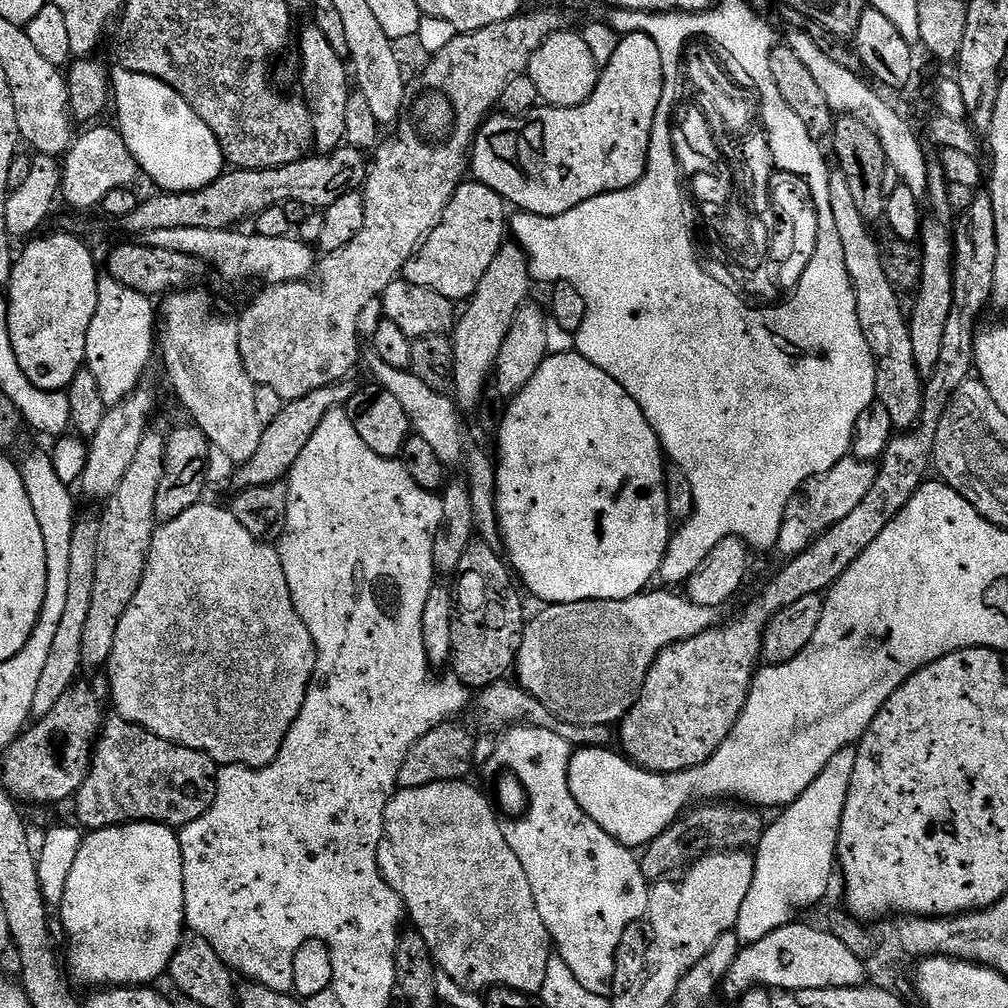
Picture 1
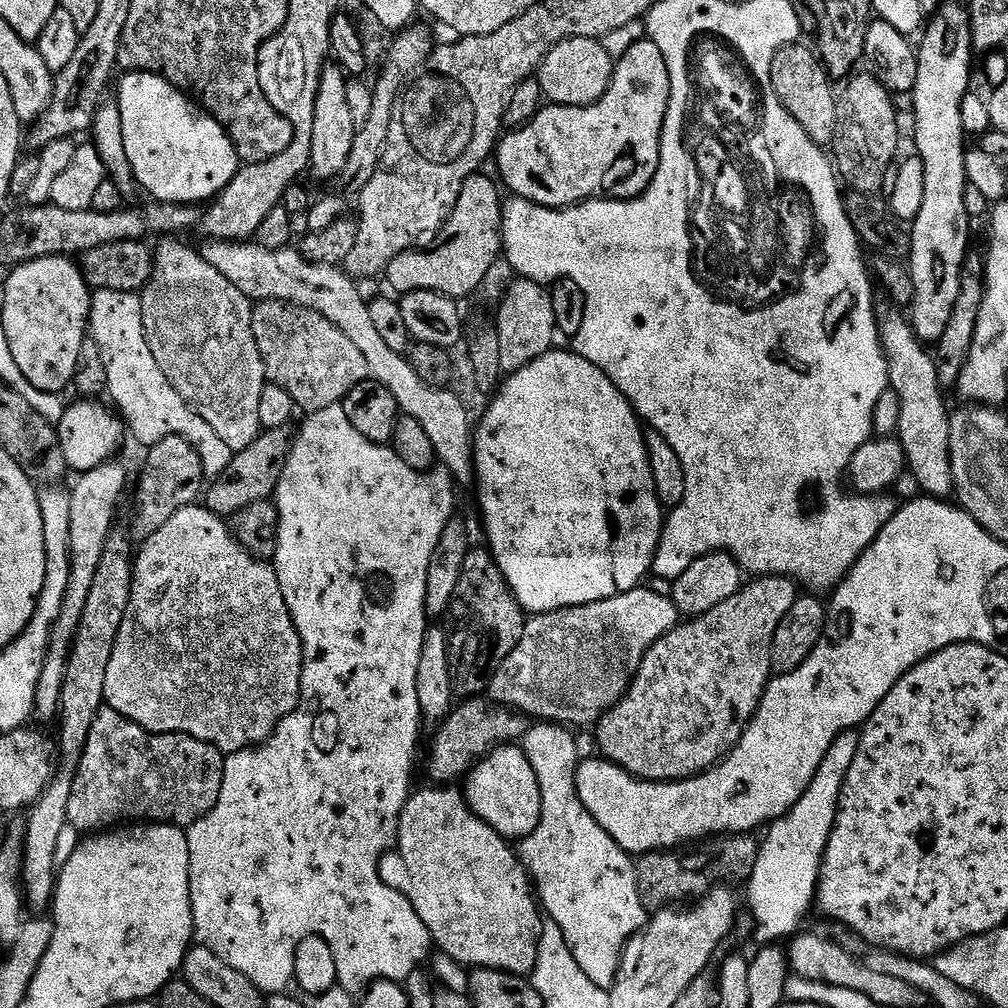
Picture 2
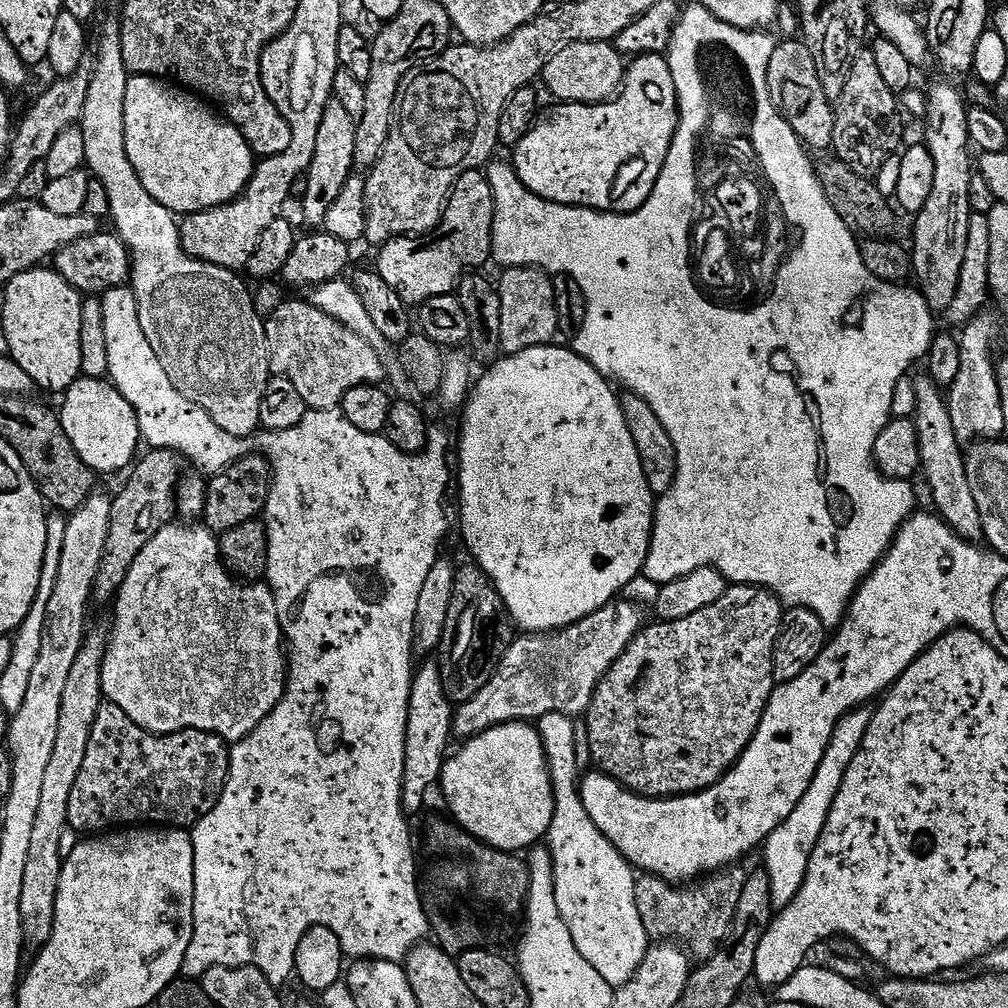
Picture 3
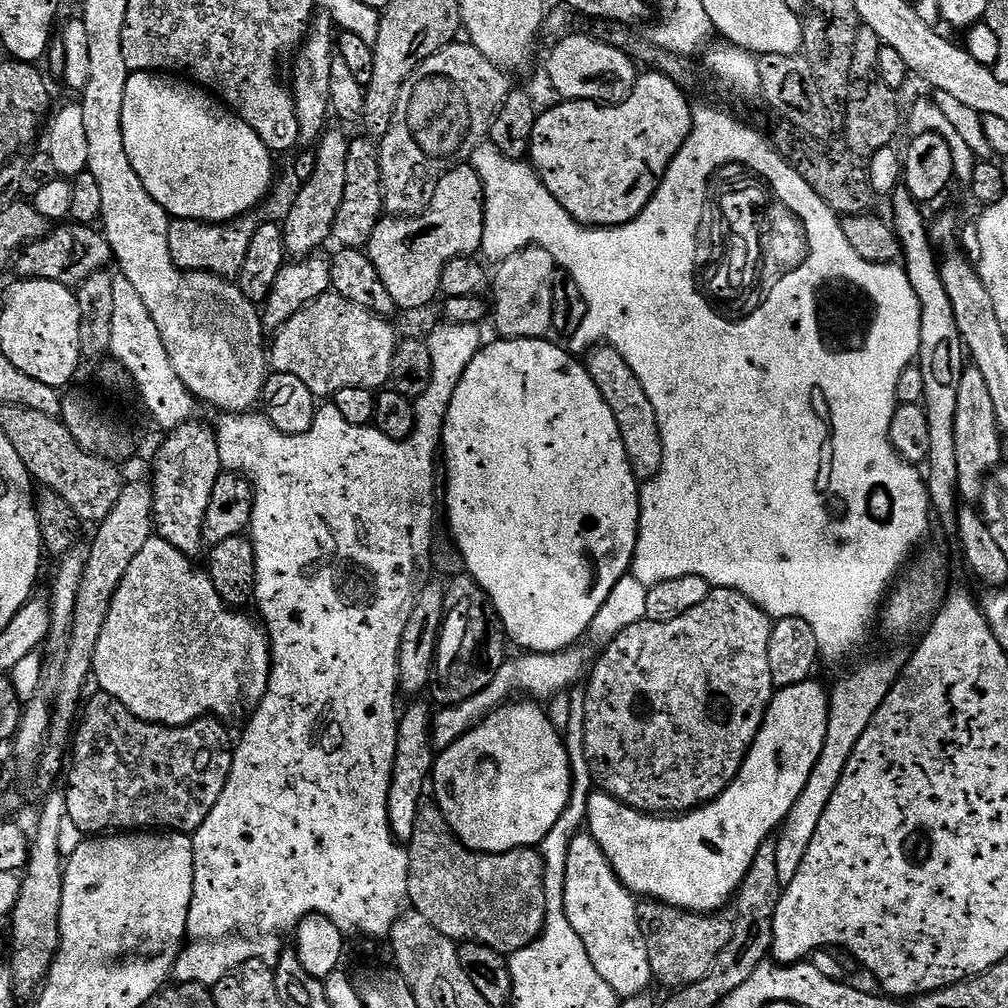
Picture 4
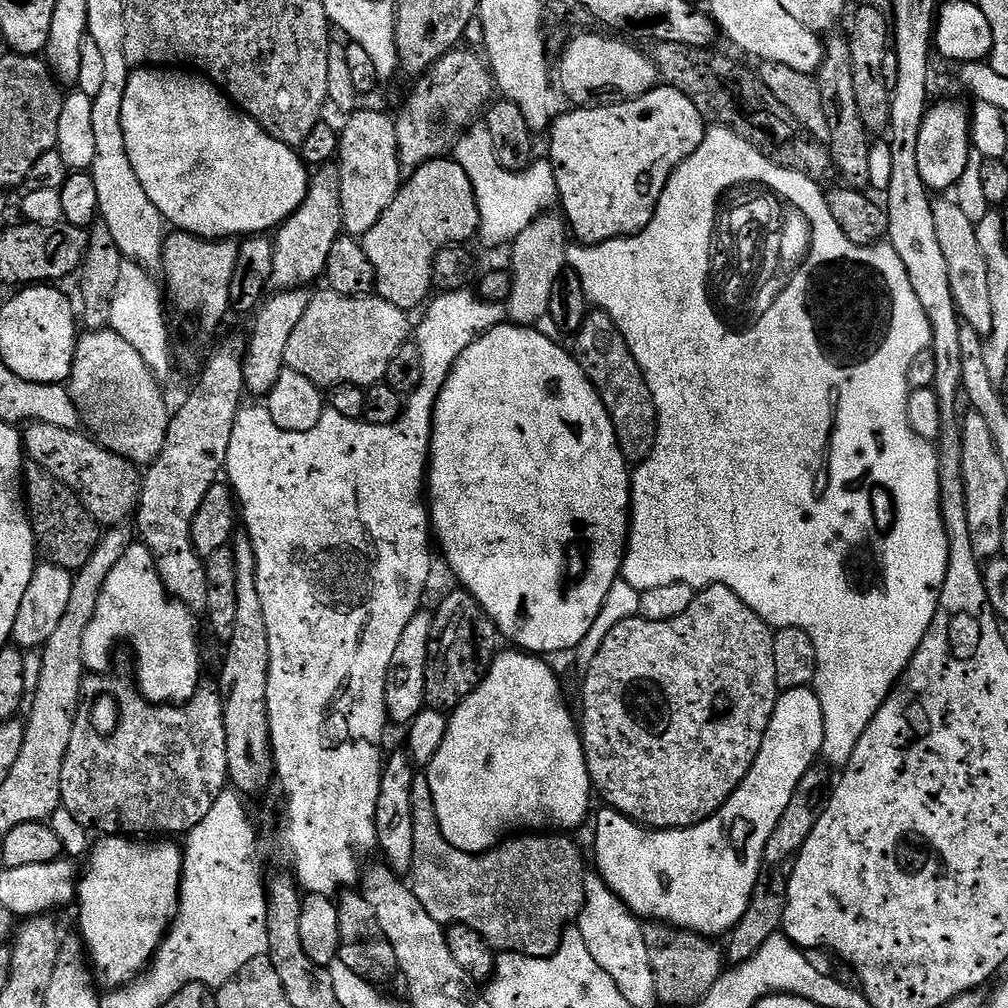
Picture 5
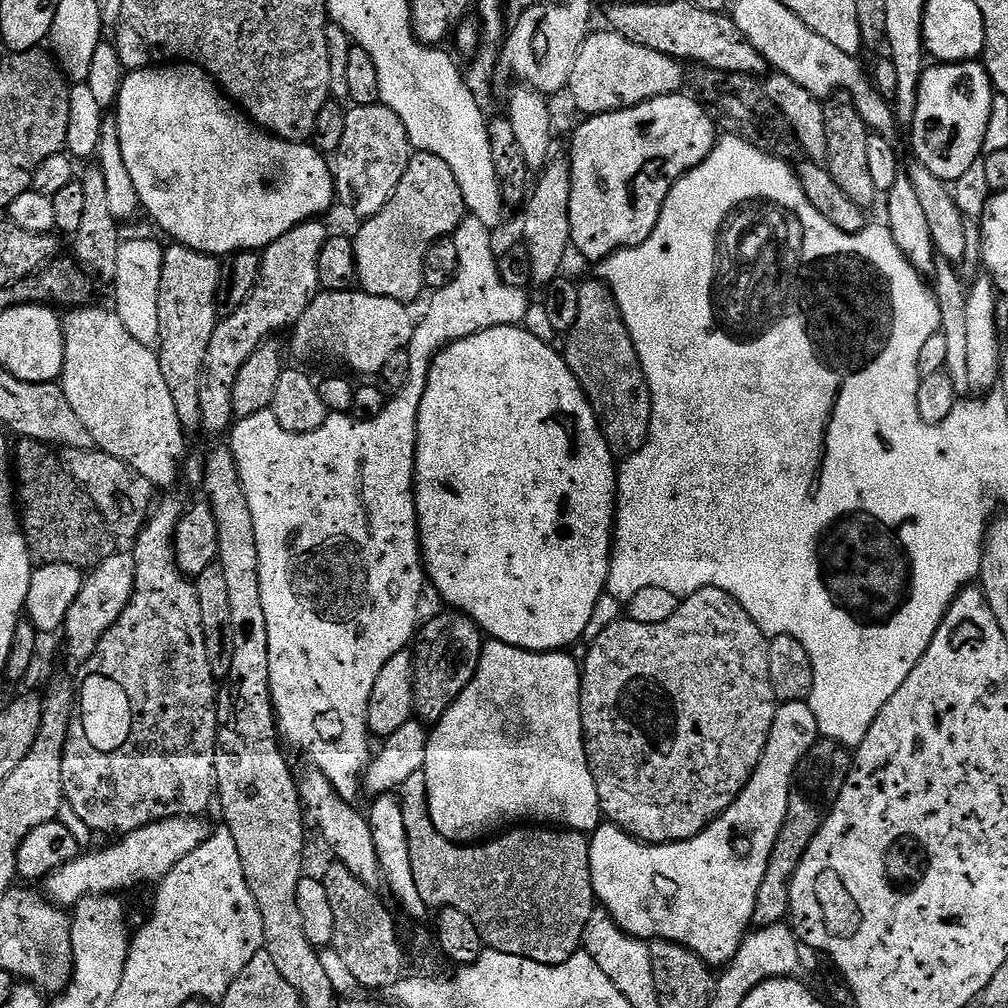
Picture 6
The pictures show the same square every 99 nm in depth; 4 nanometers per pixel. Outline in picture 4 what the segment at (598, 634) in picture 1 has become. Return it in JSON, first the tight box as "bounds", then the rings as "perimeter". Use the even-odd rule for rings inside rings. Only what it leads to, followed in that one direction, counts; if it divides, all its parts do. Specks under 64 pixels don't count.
{"bounds":[432,646,590,753],"perimeter":[[[580,646],[563,648],[561,652],[529,652],[516,654],[513,658],[505,659],[504,665],[494,674],[490,686],[474,698],[466,698],[461,704],[445,704],[432,717],[432,746],[437,753],[442,753],[458,738],[462,738],[469,730],[480,723],[485,716],[501,704],[511,701],[517,694],[527,694],[540,702],[547,702],[560,692],[568,692],[573,685],[579,685],[585,679],[590,668],[590,656],[580,649]],[[516,692],[516,693],[515,693]],[[529,692],[529,693],[528,693]],[[537,696],[537,697],[536,697]]]}

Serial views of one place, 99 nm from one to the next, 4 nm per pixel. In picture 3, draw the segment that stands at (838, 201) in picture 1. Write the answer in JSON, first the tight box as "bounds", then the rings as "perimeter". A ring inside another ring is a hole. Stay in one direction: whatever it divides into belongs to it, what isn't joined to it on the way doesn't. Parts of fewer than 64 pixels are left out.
{"bounds":[915,374,984,542],"perimeter":[[[921,374],[915,377],[916,385],[916,429],[918,430],[918,450],[920,451],[920,472],[928,483],[932,495],[931,507],[953,532],[962,540],[980,542],[984,540],[982,520],[978,514],[978,504],[970,491],[966,478],[964,452],[960,439],[954,434],[954,422],[950,422],[950,410],[945,393],[933,382],[932,377]]]}

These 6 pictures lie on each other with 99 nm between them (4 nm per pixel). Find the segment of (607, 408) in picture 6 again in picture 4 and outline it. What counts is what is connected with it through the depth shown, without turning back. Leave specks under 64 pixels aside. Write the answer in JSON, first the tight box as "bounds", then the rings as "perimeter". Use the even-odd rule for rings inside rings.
{"bounds":[582,343,662,480],"perimeter":[[[605,343],[589,348],[582,363],[590,378],[594,378],[594,386],[602,390],[606,406],[610,406],[610,411],[614,413],[614,422],[618,422],[618,430],[622,434],[622,446],[626,446],[626,458],[630,458],[637,480],[654,479],[658,470],[662,470],[662,434],[658,430],[658,414],[654,414],[650,398],[646,398],[646,390],[642,390],[638,374],[630,370],[630,362],[626,362],[616,348]]]}

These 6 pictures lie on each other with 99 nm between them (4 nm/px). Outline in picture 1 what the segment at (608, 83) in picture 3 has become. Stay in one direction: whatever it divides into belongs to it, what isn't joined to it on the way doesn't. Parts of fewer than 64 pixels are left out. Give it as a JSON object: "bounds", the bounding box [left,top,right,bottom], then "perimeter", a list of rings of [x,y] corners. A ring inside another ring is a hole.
{"bounds":[526,31,601,108],"perimeter":[[[579,31],[555,32],[538,50],[534,50],[534,58],[530,58],[526,75],[538,86],[538,94],[545,105],[554,108],[573,108],[584,104],[590,94],[594,94],[596,84],[600,81],[601,69],[590,54],[590,49],[583,41]]]}

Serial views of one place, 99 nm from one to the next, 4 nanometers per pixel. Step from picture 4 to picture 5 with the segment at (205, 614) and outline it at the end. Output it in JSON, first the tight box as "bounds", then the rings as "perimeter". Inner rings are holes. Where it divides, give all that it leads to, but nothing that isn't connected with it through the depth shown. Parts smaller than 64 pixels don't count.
{"bounds":[82,542,204,704],"perimeter":[[[134,542],[126,550],[122,562],[118,562],[118,566],[110,570],[106,586],[102,586],[102,594],[98,594],[94,618],[90,618],[86,634],[82,634],[82,662],[89,673],[107,673],[111,669],[108,667],[112,664],[112,651],[125,640],[136,651],[135,683],[140,695],[152,704],[184,704],[194,698],[194,694],[202,686],[200,671],[204,668],[204,660],[200,657],[200,628],[196,625],[196,620],[197,613],[182,601],[172,599],[164,589],[164,583],[156,569],[156,560],[147,546],[142,542]]]}

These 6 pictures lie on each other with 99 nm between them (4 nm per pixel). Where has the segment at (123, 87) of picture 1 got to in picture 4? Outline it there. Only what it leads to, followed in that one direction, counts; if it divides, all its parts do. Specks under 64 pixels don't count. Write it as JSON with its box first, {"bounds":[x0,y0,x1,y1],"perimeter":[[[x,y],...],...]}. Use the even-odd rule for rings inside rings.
{"bounds":[122,72,274,224],"perimeter":[[[133,72],[129,75],[126,82],[126,94],[122,105],[122,136],[125,138],[126,154],[129,155],[130,163],[134,166],[134,171],[138,178],[142,178],[142,186],[162,206],[169,217],[177,220],[205,220],[207,224],[223,224],[226,220],[234,220],[238,216],[247,216],[268,196],[268,191],[272,188],[272,160],[274,153],[242,122],[242,118],[237,116],[227,104],[221,102],[211,92],[200,87],[199,84],[187,79],[181,78],[176,74],[165,74],[163,72]]]}

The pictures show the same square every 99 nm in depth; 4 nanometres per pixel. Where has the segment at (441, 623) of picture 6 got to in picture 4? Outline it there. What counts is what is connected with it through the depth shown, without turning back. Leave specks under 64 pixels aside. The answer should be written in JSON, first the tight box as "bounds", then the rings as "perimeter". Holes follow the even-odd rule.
{"bounds":[430,574,506,705],"perimeter":[[[467,574],[454,577],[452,585],[449,583],[446,588],[444,625],[440,627],[440,643],[436,646],[436,662],[430,685],[430,693],[437,700],[437,705],[461,704],[466,702],[466,698],[474,698],[474,694],[486,690],[494,674],[498,674],[498,670],[504,665],[504,644],[506,645],[504,624],[482,586],[478,586],[478,582]]]}

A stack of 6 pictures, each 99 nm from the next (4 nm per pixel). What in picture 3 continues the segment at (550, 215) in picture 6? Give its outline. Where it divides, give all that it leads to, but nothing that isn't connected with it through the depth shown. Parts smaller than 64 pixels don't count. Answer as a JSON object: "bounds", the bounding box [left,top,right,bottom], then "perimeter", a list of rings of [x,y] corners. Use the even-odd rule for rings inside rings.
{"bounds":[499,268,560,354],"perimeter":[[[506,268],[499,274],[501,349],[511,354],[553,343],[557,339],[555,336],[560,332],[558,310],[554,302],[553,277],[539,268]]]}

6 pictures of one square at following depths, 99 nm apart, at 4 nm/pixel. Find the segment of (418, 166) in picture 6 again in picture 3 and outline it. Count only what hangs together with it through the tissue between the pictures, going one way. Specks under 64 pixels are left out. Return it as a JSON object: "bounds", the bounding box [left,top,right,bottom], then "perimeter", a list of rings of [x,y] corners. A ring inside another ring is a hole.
{"bounds":[374,171,494,306],"perimeter":[[[483,171],[462,174],[444,206],[444,217],[435,232],[427,238],[398,236],[379,245],[380,257],[374,264],[386,286],[409,306],[419,306],[430,298],[451,296],[469,270],[483,269],[492,254],[494,226],[494,194]]]}

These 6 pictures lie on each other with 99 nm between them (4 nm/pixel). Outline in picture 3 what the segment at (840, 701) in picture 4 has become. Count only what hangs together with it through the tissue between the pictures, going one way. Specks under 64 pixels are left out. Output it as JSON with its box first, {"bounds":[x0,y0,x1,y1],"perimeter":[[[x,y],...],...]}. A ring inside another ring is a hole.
{"bounds":[762,707,872,910],"perimeter":[[[863,707],[847,712],[836,723],[834,734],[830,738],[830,746],[826,746],[822,754],[822,762],[818,762],[818,770],[814,770],[814,778],[806,794],[802,794],[802,802],[794,806],[794,814],[790,814],[790,818],[786,818],[786,822],[782,822],[764,841],[762,870],[768,875],[770,882],[773,909],[779,910],[790,906],[798,890],[802,890],[802,882],[810,866],[810,854],[814,854],[814,846],[818,846],[818,838],[822,838],[822,830],[826,826],[830,806],[834,806],[834,798],[842,786],[842,778],[846,778],[846,770],[850,770],[850,762],[854,762],[854,754],[858,754],[862,746],[862,738],[866,738],[866,730],[871,721],[872,712],[867,707]]]}

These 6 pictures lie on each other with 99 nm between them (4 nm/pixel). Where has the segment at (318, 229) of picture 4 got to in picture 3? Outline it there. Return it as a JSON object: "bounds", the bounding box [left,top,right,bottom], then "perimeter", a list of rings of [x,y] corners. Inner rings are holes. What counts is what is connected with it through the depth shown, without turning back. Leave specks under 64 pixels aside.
{"bounds":[298,99,357,230],"perimeter":[[[333,99],[326,106],[326,114],[322,114],[322,126],[318,130],[318,143],[314,149],[314,162],[308,167],[309,181],[304,199],[299,201],[298,207],[304,211],[304,220],[309,229],[316,230],[321,227],[330,206],[334,206],[338,194],[342,194],[342,186],[354,175],[357,167],[356,151],[356,122],[342,107],[342,102]]]}

